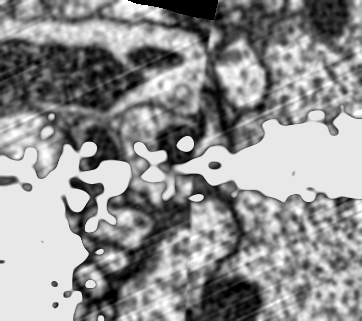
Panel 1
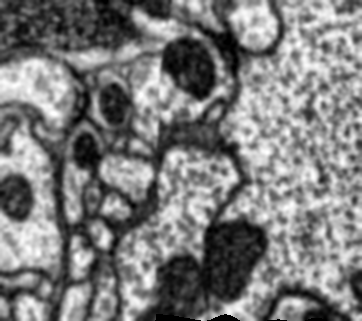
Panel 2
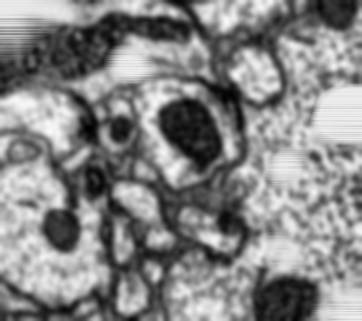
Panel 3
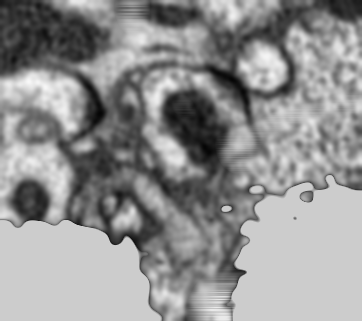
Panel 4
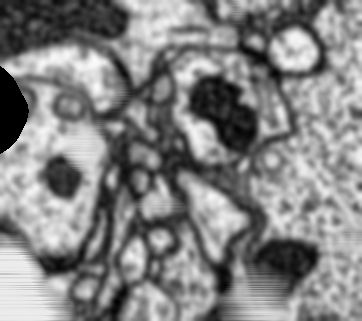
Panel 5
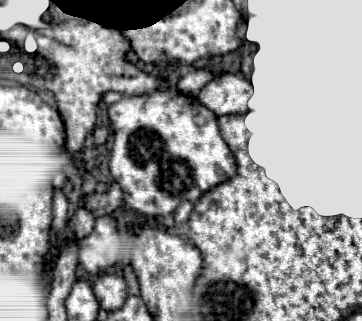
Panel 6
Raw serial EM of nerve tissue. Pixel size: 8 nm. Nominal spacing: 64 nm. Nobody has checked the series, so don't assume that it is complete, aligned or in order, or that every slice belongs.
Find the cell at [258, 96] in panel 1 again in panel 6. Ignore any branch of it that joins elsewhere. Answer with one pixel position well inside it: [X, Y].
[230, 94]

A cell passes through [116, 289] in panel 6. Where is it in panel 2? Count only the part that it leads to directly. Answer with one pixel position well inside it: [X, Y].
[103, 238]

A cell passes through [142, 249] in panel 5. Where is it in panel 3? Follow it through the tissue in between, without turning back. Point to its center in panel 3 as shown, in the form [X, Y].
[132, 294]

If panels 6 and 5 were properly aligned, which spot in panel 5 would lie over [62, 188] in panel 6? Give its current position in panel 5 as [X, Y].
[121, 141]

